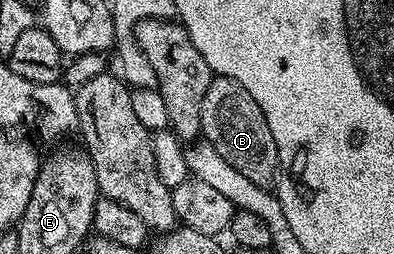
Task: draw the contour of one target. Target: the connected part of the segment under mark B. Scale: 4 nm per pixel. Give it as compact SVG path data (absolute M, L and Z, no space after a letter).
M214 77L207 88L207 96L203 96L203 120L201 132L204 141L210 142L217 149L219 156L231 164L247 180L255 180L255 184L269 186L278 177L279 163L275 140L271 140L271 128L267 128L267 120L255 104L251 92L230 78Z

